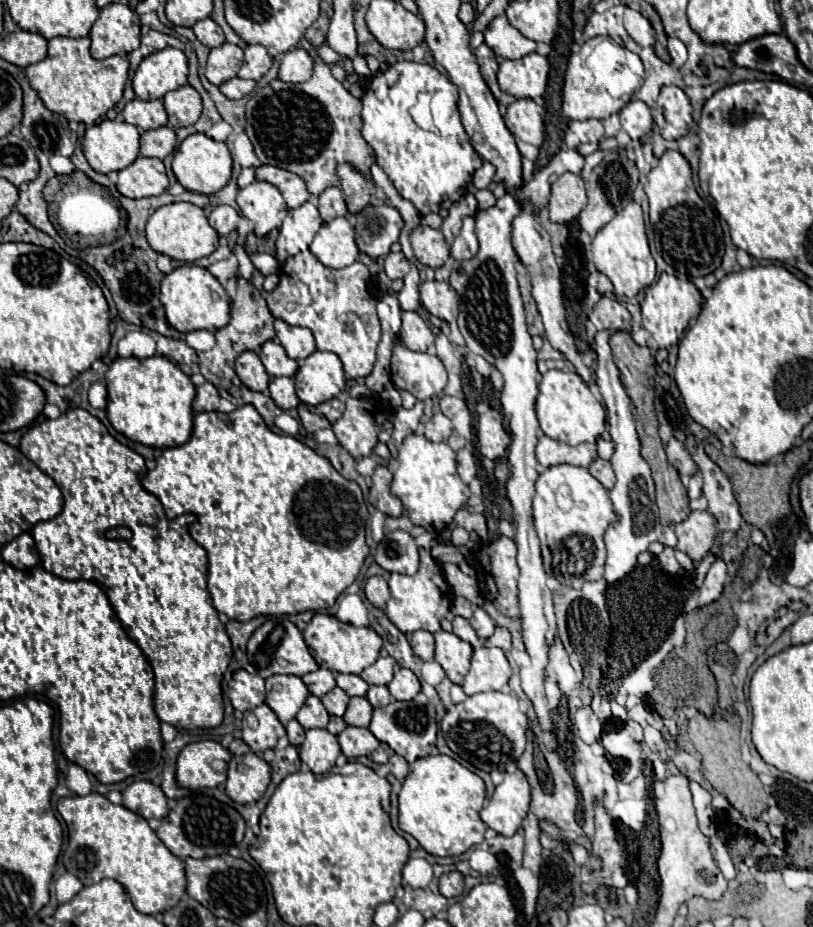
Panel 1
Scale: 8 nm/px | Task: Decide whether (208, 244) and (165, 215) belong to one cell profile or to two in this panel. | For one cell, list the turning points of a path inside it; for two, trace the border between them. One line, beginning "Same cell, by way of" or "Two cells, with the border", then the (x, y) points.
Same cell, by way of (189, 223)

